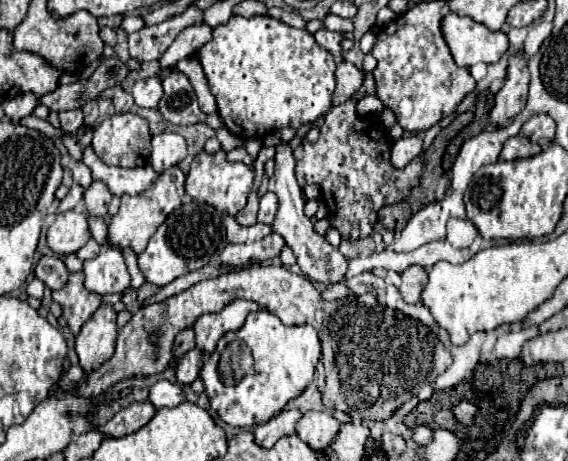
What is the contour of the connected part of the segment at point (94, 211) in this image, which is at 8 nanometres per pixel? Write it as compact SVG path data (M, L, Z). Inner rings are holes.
M92 182L84 192L84 204L86 204L88 216L104 218L106 212L108 212L110 200L112 200L112 194L102 182Z

